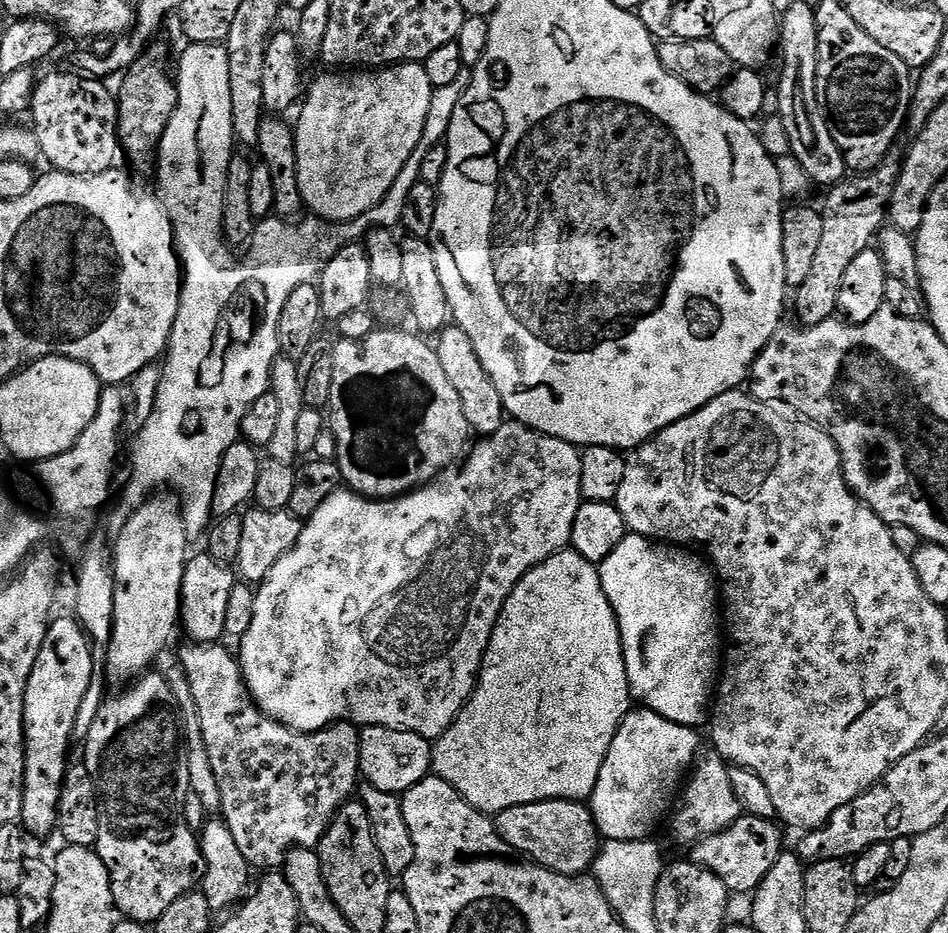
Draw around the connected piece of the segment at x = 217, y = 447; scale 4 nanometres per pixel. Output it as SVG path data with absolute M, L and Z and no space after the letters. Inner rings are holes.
M189 43L187 47L180 56L180 69L175 69L174 72L178 102L158 149L158 196L172 223L172 233L176 236L176 254L180 258L182 269L178 318L172 327L172 337L168 340L168 350L162 360L160 385L151 401L148 421L139 429L136 445L132 448L132 473L124 488L124 504L128 510L135 510L153 494L167 489L164 487L169 484L170 487L177 488L172 490L178 493L182 505L184 527L189 533L196 534L200 531L203 533L213 519L212 503L218 470L222 466L222 454L226 454L226 450L230 450L230 446L241 439L240 427L246 410L254 406L254 402L258 402L262 394L270 391L272 363L281 355L278 322L282 318L282 306L286 306L286 298L290 298L290 294L294 294L298 286L319 281L320 272L328 265L328 260L338 254L340 248L363 241L374 228L392 230L403 221L406 198L410 198L410 190L421 183L422 158L426 158L429 150L447 137L454 110L472 81L472 68L465 67L458 78L454 78L454 82L433 91L430 114L426 114L422 138L414 154L410 154L402 174L394 178L394 186L386 190L382 202L378 202L375 208L353 220L339 222L319 218L301 219L299 222L279 218L261 219L256 225L252 243L247 245L245 252L248 253L239 260L225 240L222 226L226 174L234 155L230 58L224 44Z

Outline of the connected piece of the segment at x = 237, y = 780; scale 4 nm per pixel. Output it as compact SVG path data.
M185 643L185 648L180 652L178 664L184 669L185 676L189 682L190 694L192 696L192 707L195 723L198 725L202 734L202 741L206 744L206 753L210 758L211 769L214 770L214 777L218 782L219 793L221 794L222 818L234 834L234 842L238 842L238 850L242 850L242 858L248 860L253 869L264 868L260 870L276 870L283 865L284 857L291 852L293 848L311 848L315 849L319 845L320 839L324 836L328 825L336 816L336 811L349 800L353 799L354 793L358 788L360 775L360 728L351 722L341 722L332 725L331 728L324 728L321 732L295 732L293 728L287 728L285 724L280 724L276 720L271 720L265 712L252 701L252 695L248 693L248 687L244 681L244 675L240 669L239 659L228 648L223 648L223 643L215 644L194 644Z

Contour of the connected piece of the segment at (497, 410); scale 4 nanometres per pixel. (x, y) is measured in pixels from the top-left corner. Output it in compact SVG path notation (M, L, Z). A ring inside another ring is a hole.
M455 324L448 325L437 337L435 349L438 354L442 370L446 373L446 378L450 378L450 384L458 392L458 398L462 401L463 414L469 429L479 433L481 437L501 428L505 423L504 403L498 388L494 386L493 380L486 374L485 367L478 360L474 352L474 346L466 332Z

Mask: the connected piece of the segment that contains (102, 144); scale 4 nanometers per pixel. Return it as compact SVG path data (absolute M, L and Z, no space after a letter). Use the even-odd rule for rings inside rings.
M48 72L35 81L30 124L36 134L38 152L52 163L55 171L75 176L102 174L113 168L117 163L116 152L118 156L121 151L118 100L103 79L85 78L72 72Z

